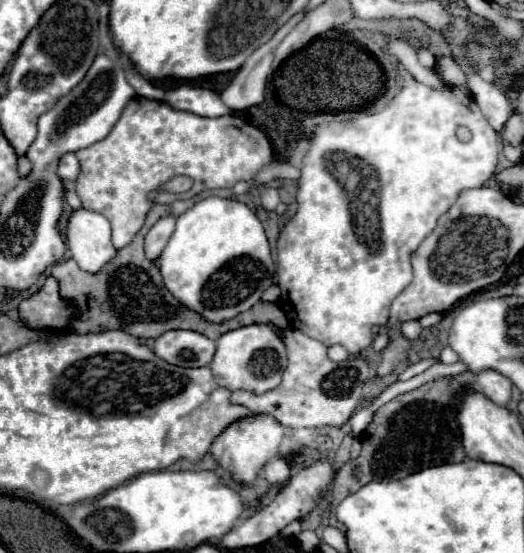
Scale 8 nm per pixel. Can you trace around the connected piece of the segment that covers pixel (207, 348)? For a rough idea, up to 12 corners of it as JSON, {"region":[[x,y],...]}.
{"region":[[168,331],[154,353],[178,367],[206,367],[214,341],[196,331]]}

